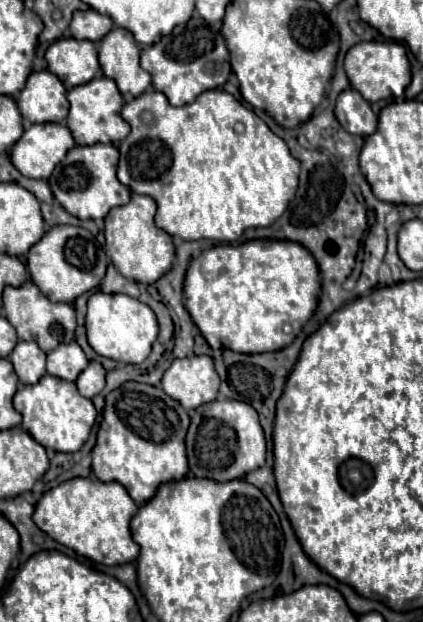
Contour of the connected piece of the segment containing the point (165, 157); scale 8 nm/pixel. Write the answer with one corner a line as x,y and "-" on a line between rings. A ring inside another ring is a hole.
224,90
202,92
192,104
184,106
172,106
162,92
144,92
122,108
122,118
132,126
132,132
120,142
118,180
132,192
156,200
158,210
154,222
170,236
182,240
208,238
232,242
240,238
246,228
270,226
276,222
296,196
300,162
290,154
282,138
-
144,110
154,114
152,126
142,124
140,114

